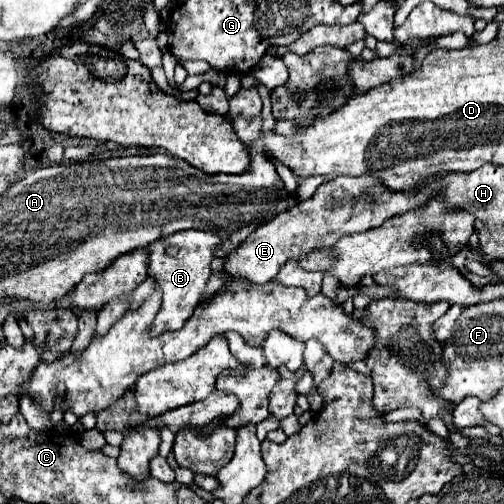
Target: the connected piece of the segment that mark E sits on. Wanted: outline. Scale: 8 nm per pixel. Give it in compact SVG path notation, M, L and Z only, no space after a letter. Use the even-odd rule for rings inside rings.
M337 177L329 183L320 185L315 195L303 203L297 203L285 213L279 213L269 223L255 229L225 261L223 271L227 279L245 277L251 283L267 283L275 279L279 269L289 259L301 259L313 249L329 249L343 235L363 233L367 229L375 229L383 225L393 215L403 215L405 211L417 209L429 201L427 193L419 189L413 191L391 191L373 177ZM335 199L337 205L327 209L325 203Z

